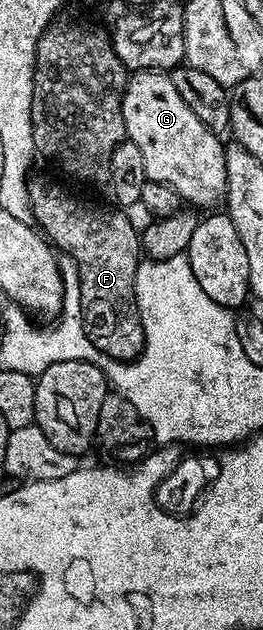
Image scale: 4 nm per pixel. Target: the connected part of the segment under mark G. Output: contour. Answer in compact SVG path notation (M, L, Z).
M158 70L132 73L123 93L123 119L127 138L137 144L145 160L147 181L169 184L184 203L195 208L215 208L218 202L220 205L226 199L224 143L219 143L220 135L205 128L205 124L197 120L193 108L181 100L177 88L173 88L170 73Z

